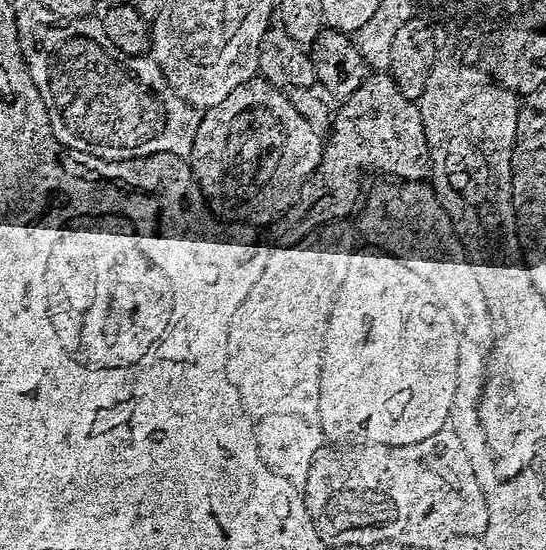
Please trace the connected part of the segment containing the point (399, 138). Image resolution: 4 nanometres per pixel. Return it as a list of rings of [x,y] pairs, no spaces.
[[[371,73],[352,92],[352,96],[341,99],[342,106],[332,114],[332,125],[328,131],[322,147],[322,159],[315,168],[314,174],[300,188],[296,200],[280,217],[272,223],[274,230],[274,242],[283,246],[295,246],[298,242],[305,242],[323,226],[341,223],[346,220],[350,213],[357,211],[360,206],[360,196],[363,193],[362,173],[371,170],[374,174],[391,174],[394,180],[403,182],[421,182],[430,172],[430,153],[428,152],[428,140],[424,136],[424,124],[418,111],[418,104],[415,99],[404,96],[400,88],[390,78],[389,73]]]

